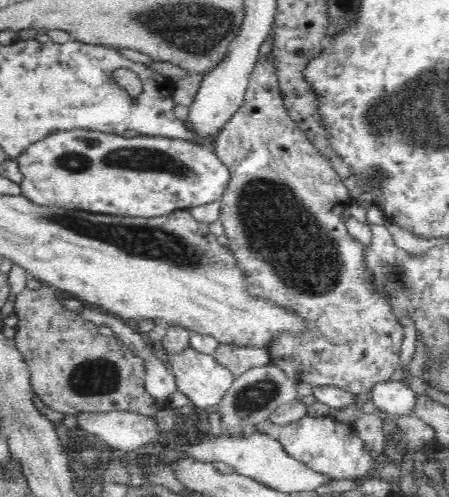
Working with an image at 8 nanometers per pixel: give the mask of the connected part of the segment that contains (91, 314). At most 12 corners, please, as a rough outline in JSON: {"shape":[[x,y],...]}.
{"shape":[[83,308],[76,313],[110,327],[144,363],[145,390],[163,404],[175,376],[144,335],[120,318]]}

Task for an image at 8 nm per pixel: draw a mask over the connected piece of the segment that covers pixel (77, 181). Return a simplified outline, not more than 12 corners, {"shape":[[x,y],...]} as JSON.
{"shape":[[78,128],[18,160],[32,202],[132,218],[219,201],[215,151]]}

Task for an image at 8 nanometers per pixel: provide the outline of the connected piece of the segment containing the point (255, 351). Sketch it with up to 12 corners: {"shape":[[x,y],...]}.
{"shape":[[220,344],[214,355],[235,377],[271,362],[265,348]]}

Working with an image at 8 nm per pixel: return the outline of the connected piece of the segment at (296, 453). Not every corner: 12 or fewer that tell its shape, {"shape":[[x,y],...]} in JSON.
{"shape":[[329,415],[284,425],[290,456],[333,478],[373,465],[354,427]]}

